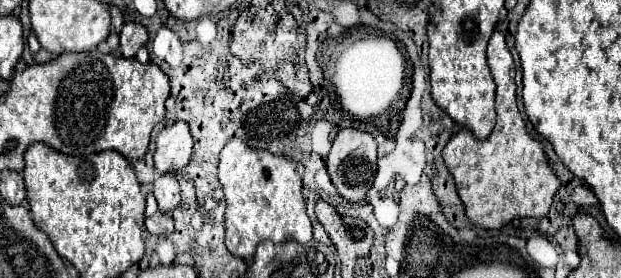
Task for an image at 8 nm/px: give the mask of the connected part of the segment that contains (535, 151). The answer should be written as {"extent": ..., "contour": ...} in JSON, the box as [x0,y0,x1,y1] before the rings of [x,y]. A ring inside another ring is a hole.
{"extent":[443,31,559,229],"contour":[[[495,31],[489,47],[487,47],[487,63],[493,75],[493,81],[497,85],[497,123],[493,133],[485,139],[479,141],[471,135],[471,131],[461,129],[457,135],[451,137],[451,141],[443,147],[443,161],[449,169],[449,173],[455,179],[457,185],[457,193],[465,205],[465,213],[469,217],[469,221],[481,229],[501,229],[503,225],[511,223],[515,217],[533,217],[533,219],[541,219],[549,213],[549,207],[553,203],[553,197],[559,189],[559,179],[555,177],[555,173],[551,171],[547,159],[543,161],[543,147],[539,141],[535,141],[527,129],[525,129],[525,121],[517,109],[515,103],[515,65],[513,65],[513,57],[505,45],[505,35]]]}

